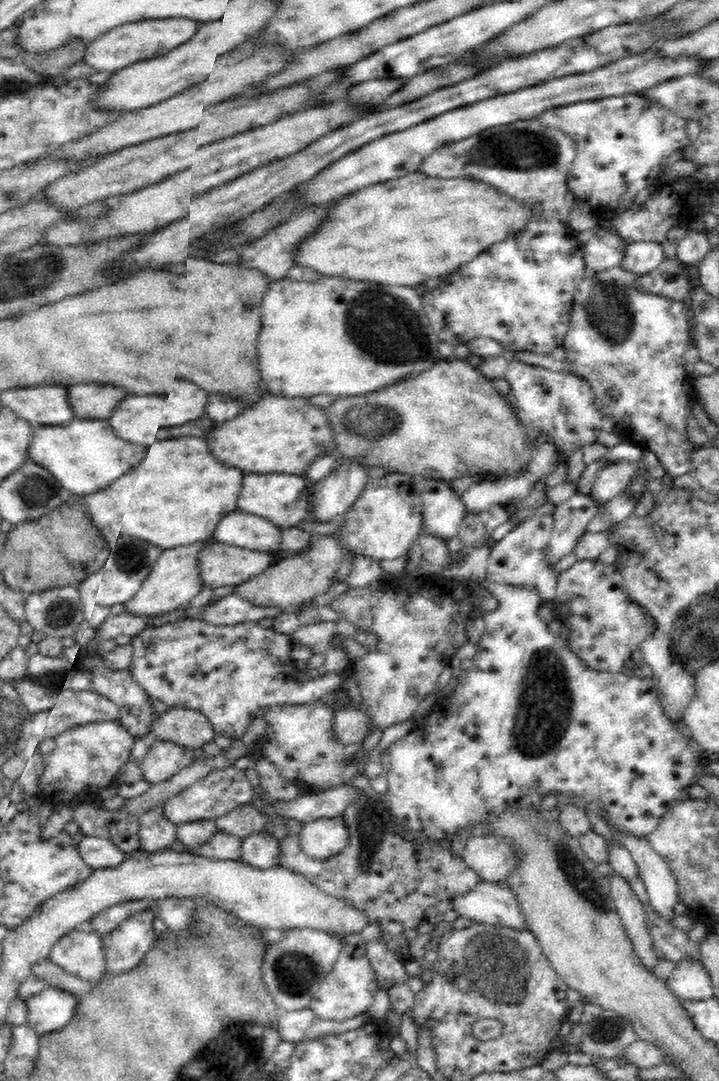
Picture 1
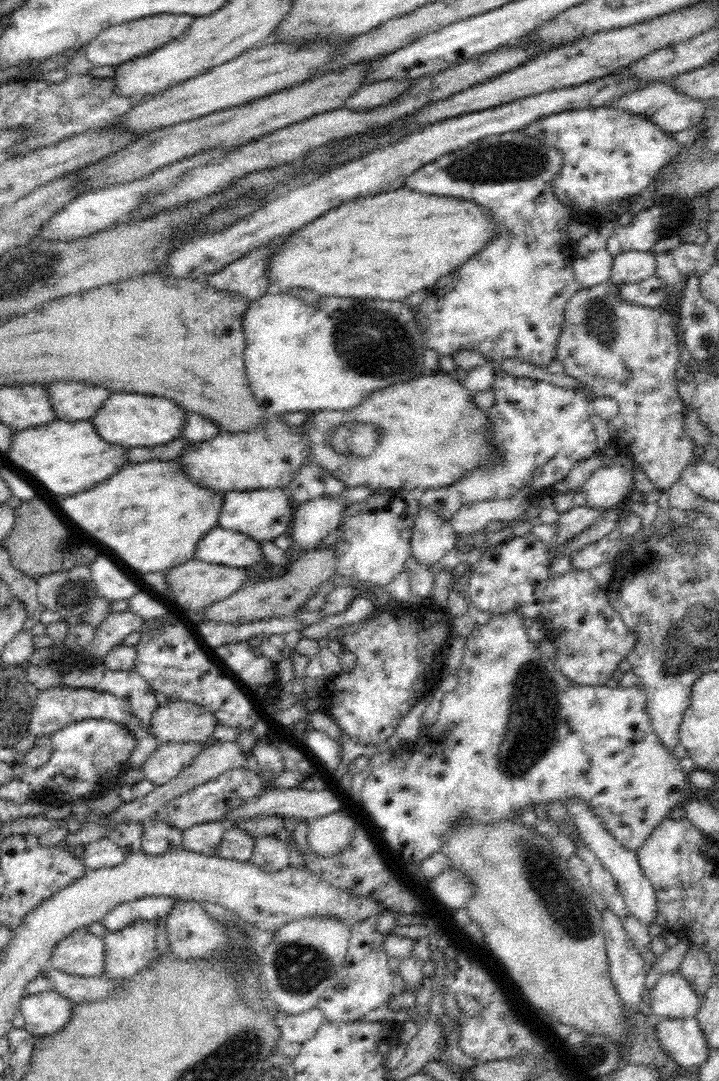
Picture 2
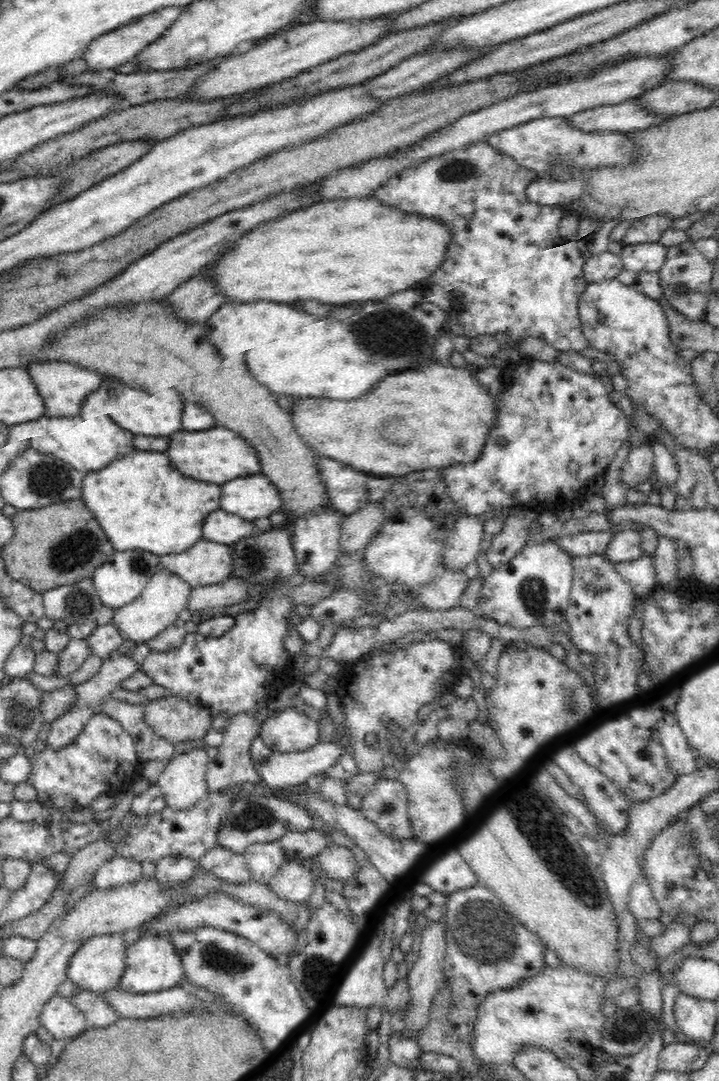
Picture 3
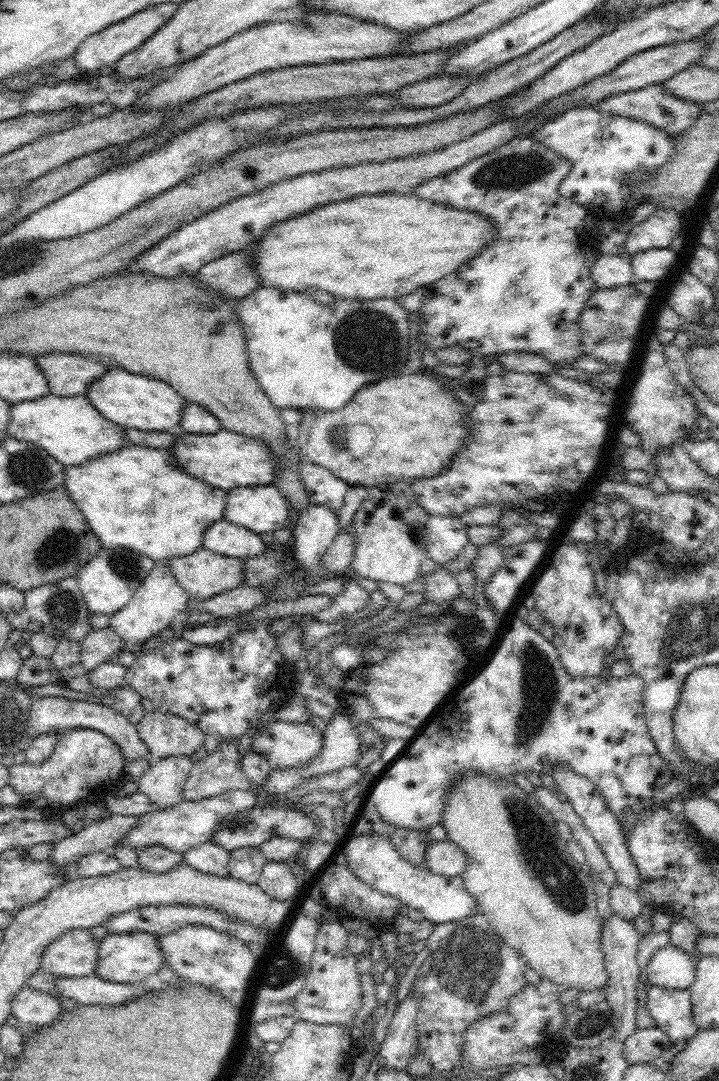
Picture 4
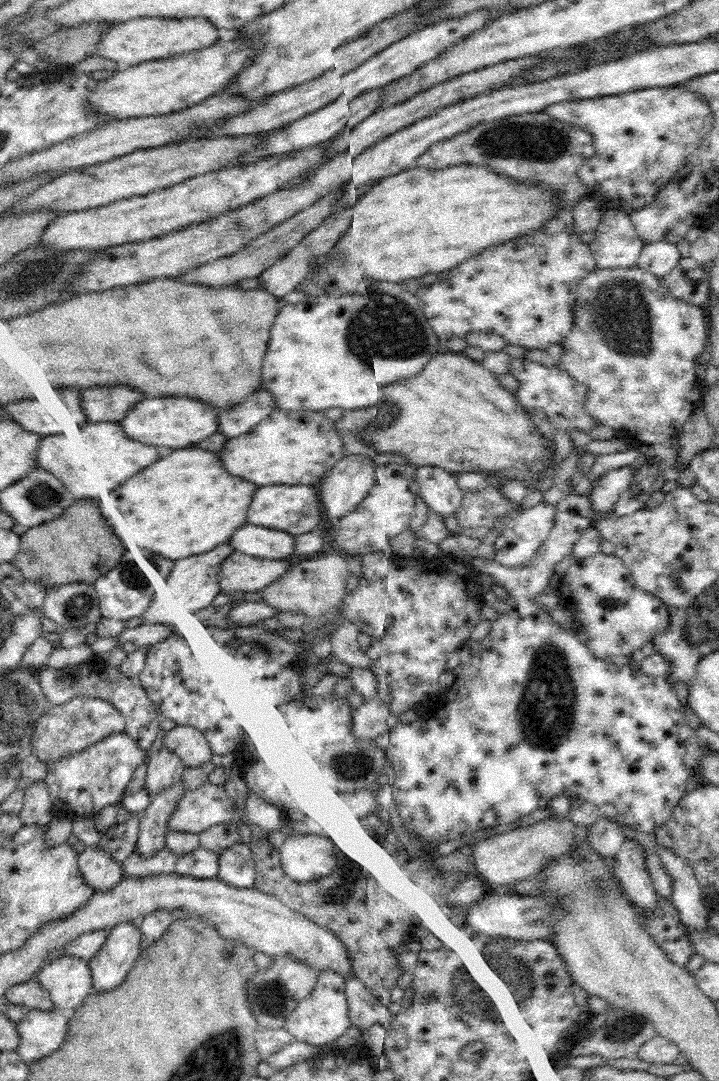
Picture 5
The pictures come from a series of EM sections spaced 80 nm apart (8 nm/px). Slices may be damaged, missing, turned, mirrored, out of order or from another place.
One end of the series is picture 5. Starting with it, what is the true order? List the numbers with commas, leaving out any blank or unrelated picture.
5, 1, 2, 4, 3

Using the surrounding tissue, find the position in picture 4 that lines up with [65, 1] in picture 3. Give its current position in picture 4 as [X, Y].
[56, 5]

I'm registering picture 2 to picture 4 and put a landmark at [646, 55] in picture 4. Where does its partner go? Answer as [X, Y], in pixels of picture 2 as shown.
[641, 57]

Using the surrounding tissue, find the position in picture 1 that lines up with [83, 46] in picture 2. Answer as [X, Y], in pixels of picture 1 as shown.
[85, 51]

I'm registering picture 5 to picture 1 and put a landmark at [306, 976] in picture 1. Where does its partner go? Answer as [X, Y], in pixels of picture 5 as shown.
[281, 997]

